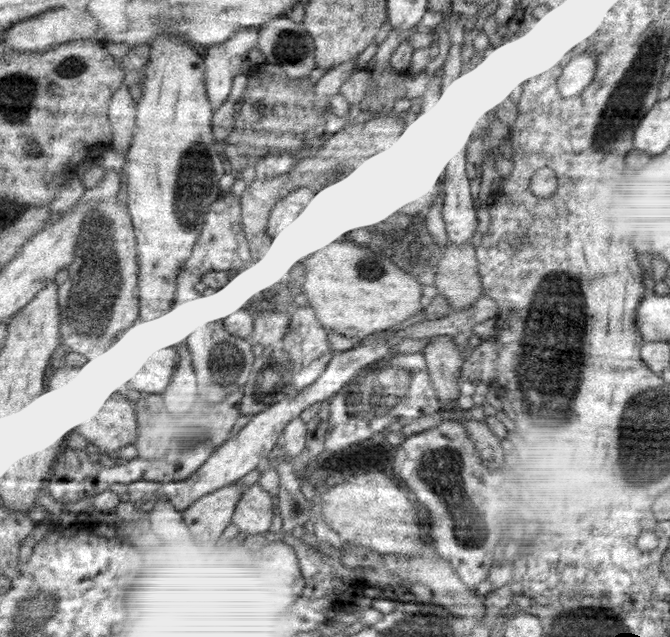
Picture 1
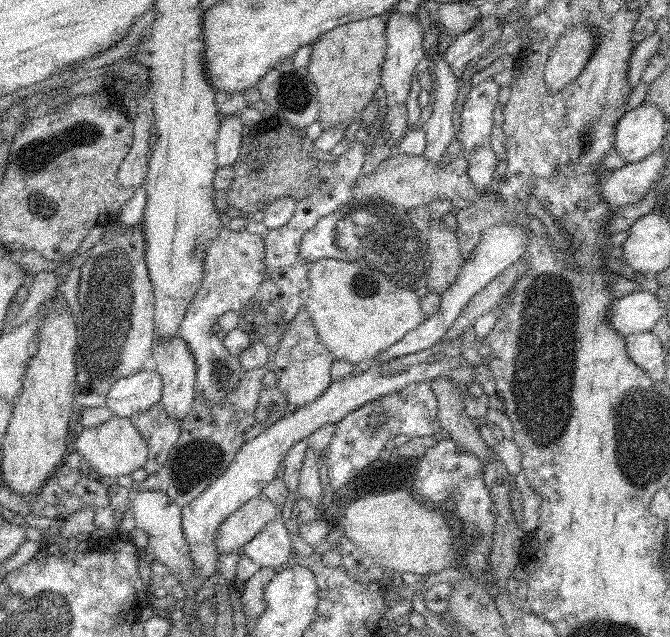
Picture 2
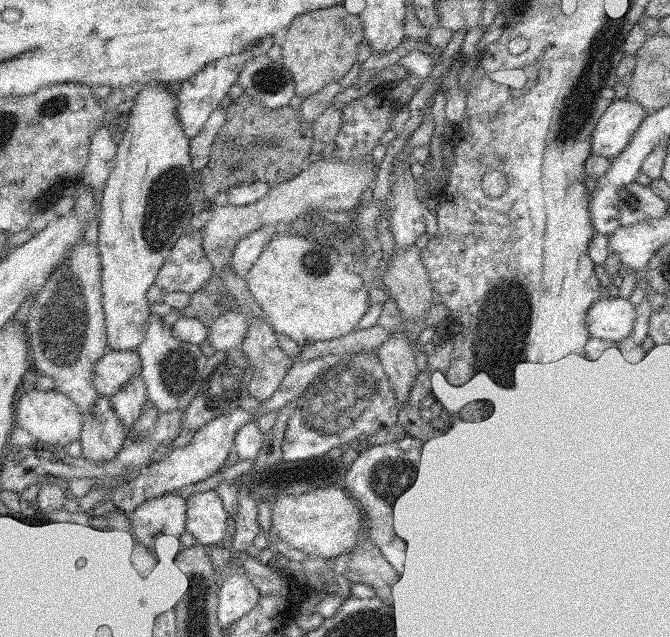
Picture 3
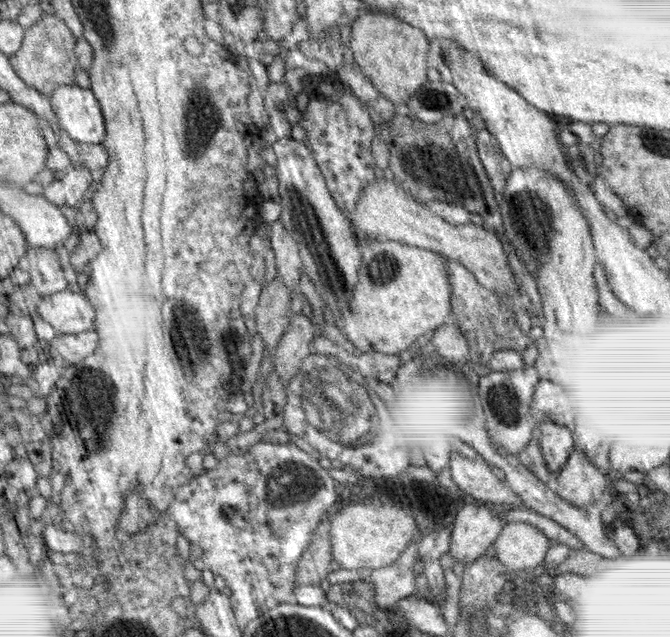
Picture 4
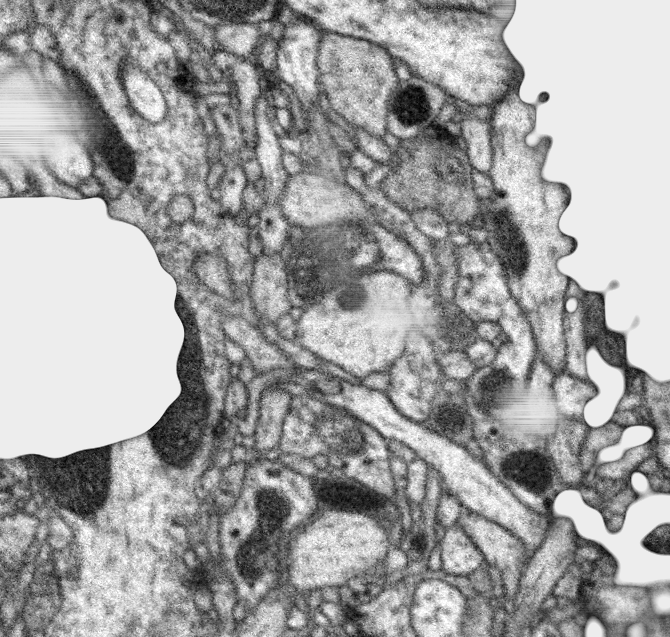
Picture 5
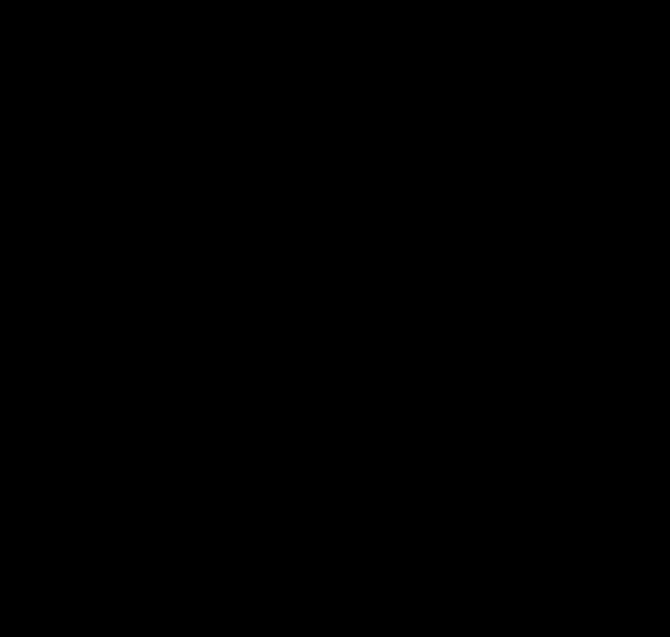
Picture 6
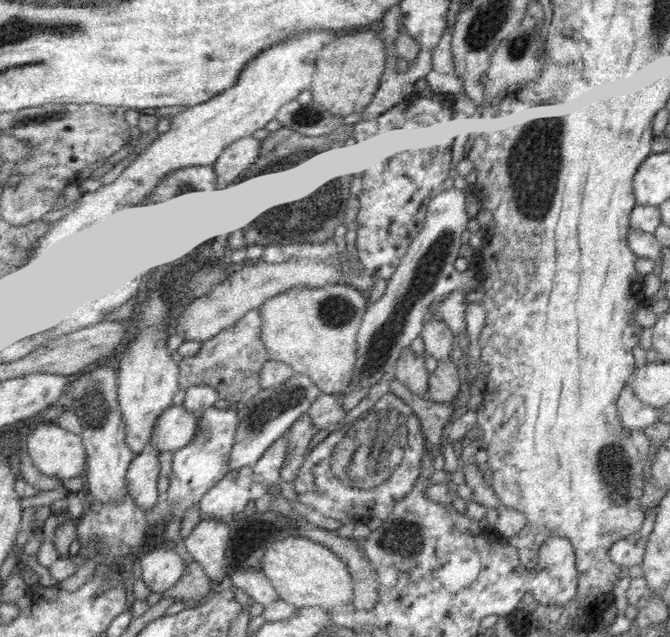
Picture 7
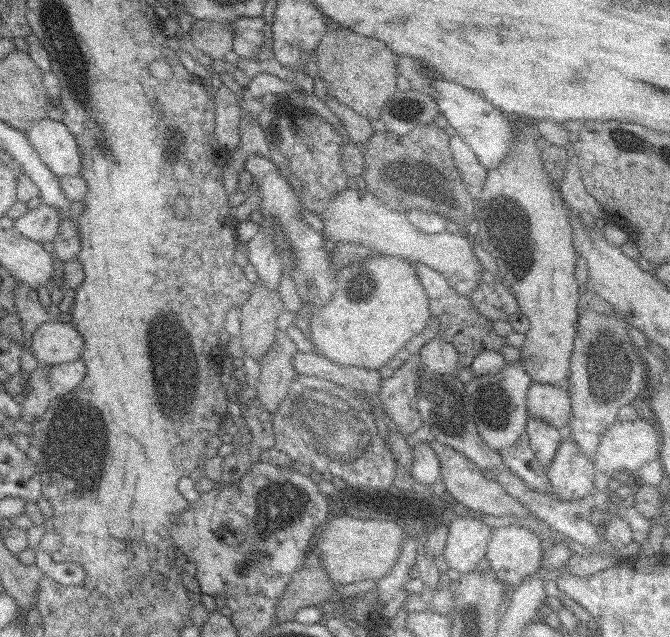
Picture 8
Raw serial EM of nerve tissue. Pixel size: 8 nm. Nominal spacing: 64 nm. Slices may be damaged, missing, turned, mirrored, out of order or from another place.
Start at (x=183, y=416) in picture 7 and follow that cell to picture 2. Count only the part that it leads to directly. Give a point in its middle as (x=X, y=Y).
(x=143, y=391)

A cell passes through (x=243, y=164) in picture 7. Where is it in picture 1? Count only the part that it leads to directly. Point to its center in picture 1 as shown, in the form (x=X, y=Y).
(x=225, y=118)

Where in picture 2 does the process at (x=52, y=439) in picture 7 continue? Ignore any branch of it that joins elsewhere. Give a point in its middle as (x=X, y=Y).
(x=117, y=449)

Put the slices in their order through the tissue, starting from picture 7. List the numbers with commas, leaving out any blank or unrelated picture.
7, 4, 8, 3, 1, 5, 2

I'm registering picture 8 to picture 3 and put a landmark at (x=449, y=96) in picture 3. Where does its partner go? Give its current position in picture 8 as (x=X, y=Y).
(x=228, y=121)

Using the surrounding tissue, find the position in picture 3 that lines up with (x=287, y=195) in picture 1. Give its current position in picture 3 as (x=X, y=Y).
(x=260, y=224)

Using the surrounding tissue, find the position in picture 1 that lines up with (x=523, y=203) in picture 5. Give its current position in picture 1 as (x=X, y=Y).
(x=177, y=144)

